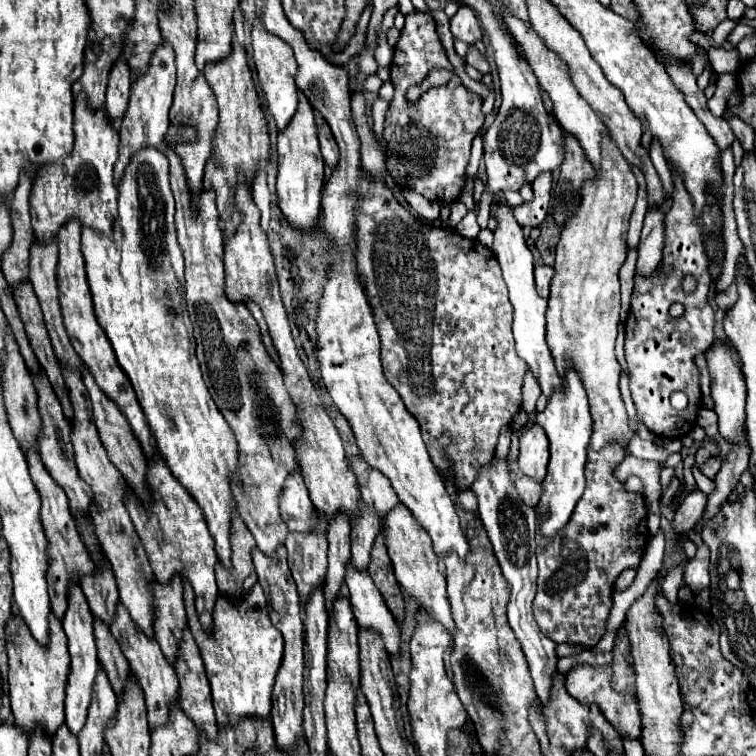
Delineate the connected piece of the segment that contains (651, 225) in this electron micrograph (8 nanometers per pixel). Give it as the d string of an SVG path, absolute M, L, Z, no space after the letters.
M653 209L645 217L645 225L641 229L641 243L639 243L639 259L637 259L637 273L651 273L661 261L661 247L663 247L663 217L661 209Z

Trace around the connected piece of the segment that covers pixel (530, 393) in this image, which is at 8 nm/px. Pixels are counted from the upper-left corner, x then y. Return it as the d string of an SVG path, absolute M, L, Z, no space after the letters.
M529 371L525 376L522 387L522 409L527 413L534 411L540 395L540 386L531 371Z

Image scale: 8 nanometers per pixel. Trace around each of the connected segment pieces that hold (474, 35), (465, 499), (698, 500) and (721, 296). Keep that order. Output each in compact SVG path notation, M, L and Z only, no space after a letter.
M459 7L459 11L451 17L451 33L453 37L465 41L465 43L477 43L483 41L481 25L471 11L471 7Z
M467 489L459 495L459 505L465 507L465 511L469 511L469 513L477 513L477 497Z
M699 489L689 493L683 503L679 505L679 509L675 511L675 519L673 519L673 531L675 533L685 533L691 527L695 527L703 515L705 515L705 505L707 505L707 495L701 493Z
M731 283L723 293L718 293L715 297L717 305L724 311L729 310L737 301L737 287L735 283Z

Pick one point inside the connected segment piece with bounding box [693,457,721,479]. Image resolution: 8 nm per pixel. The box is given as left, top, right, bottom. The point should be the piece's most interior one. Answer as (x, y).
(711, 468)

